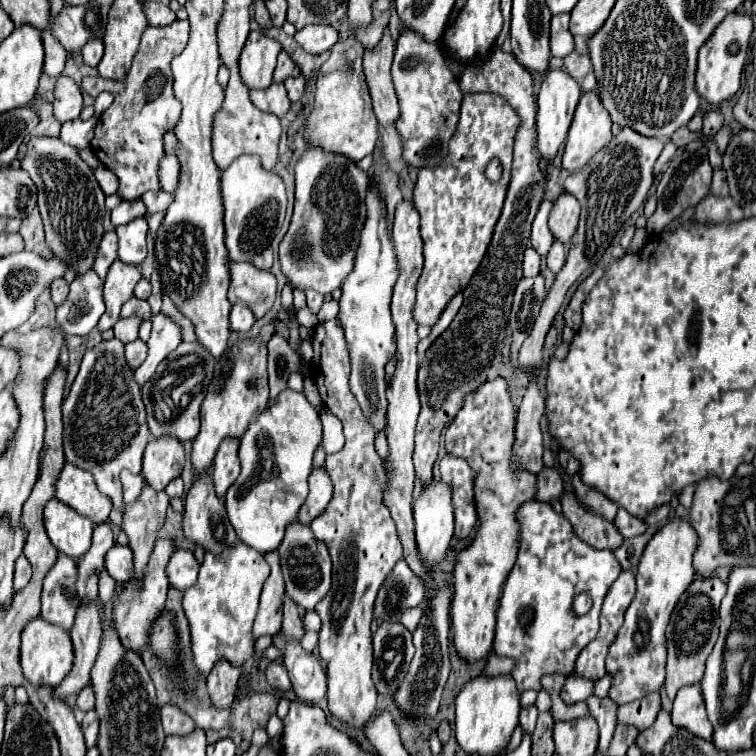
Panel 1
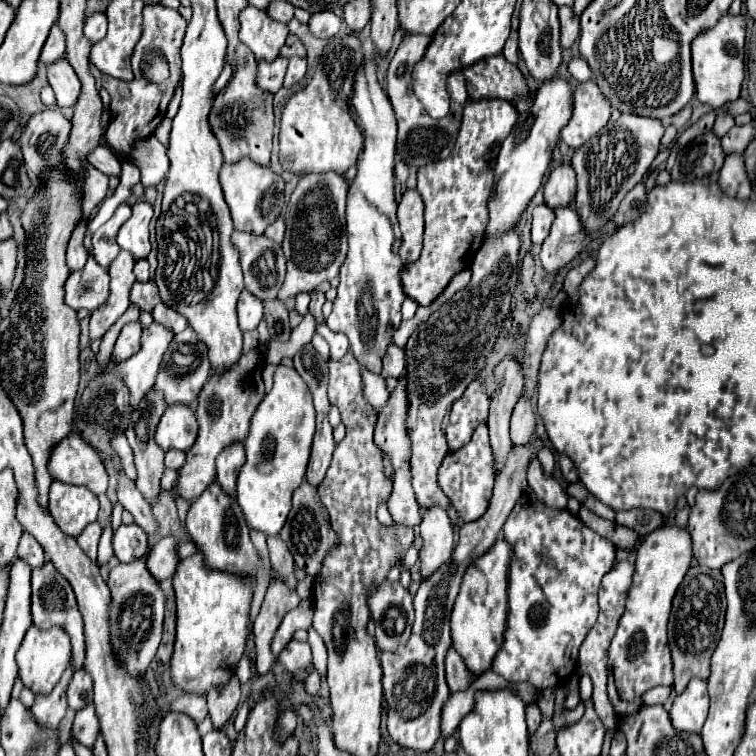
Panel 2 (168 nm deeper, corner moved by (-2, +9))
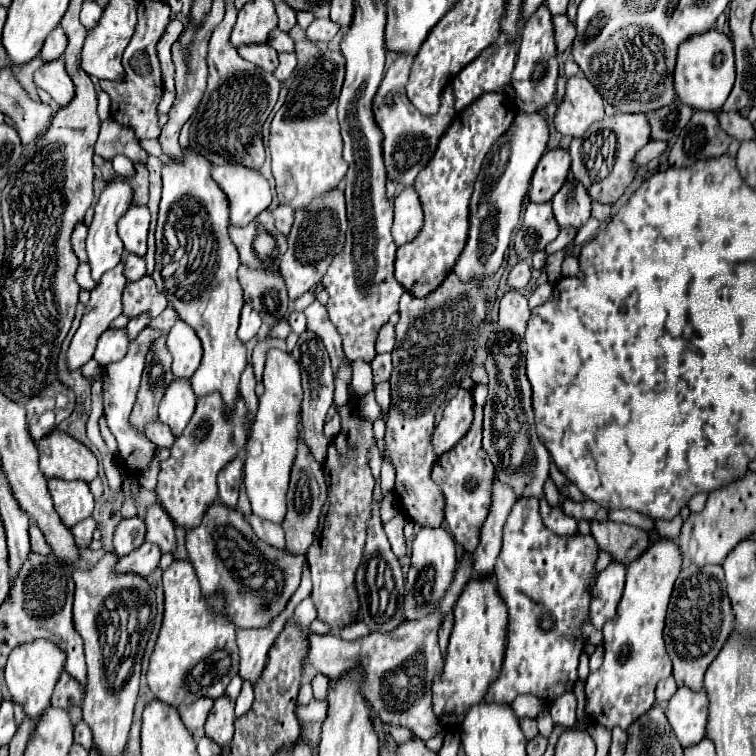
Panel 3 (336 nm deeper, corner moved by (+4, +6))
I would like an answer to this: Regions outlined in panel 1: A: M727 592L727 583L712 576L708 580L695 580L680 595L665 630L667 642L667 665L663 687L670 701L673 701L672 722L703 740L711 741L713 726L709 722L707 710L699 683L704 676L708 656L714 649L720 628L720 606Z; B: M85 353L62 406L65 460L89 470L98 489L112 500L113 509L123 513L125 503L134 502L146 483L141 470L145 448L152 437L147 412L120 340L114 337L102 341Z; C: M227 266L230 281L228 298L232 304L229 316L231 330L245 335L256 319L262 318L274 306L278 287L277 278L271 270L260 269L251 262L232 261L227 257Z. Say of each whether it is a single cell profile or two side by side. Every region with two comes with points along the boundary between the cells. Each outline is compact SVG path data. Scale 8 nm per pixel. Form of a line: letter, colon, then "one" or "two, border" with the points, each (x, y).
A: two, border (698, 684), (684, 686), (675, 695), (674, 700)
B: two, border (140, 473), (135, 473), (127, 468), (120, 473), (124, 503)
C: two, border (232, 305), (234, 303), (245, 305), (257, 318)

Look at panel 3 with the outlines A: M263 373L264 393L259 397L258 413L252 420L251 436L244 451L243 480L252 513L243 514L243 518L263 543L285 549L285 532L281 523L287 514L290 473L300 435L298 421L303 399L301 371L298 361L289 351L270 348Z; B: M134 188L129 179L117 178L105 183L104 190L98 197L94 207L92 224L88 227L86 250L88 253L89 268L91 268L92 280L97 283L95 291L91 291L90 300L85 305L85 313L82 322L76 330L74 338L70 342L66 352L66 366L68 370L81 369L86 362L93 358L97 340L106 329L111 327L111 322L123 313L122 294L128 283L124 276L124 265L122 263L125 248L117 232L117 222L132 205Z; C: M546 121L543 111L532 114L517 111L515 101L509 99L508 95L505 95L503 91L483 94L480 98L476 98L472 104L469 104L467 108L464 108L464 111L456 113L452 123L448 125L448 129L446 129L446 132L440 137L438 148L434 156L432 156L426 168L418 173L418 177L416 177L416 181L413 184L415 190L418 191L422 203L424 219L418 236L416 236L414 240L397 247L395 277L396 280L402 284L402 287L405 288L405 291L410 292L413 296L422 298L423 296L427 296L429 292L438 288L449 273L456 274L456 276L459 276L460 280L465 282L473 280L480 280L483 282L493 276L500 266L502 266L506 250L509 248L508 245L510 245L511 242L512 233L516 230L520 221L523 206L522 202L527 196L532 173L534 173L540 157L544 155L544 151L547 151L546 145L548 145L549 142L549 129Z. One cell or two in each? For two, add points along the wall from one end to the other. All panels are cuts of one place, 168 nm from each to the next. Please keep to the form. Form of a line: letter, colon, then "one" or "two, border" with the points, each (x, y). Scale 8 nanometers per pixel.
A: two, border (252, 513), (266, 519), (280, 524)
B: two, border (121, 261), (108, 269), (97, 283)
C: two, border (517, 111), (480, 164), (468, 204), (467, 238), (451, 267), (451, 272)

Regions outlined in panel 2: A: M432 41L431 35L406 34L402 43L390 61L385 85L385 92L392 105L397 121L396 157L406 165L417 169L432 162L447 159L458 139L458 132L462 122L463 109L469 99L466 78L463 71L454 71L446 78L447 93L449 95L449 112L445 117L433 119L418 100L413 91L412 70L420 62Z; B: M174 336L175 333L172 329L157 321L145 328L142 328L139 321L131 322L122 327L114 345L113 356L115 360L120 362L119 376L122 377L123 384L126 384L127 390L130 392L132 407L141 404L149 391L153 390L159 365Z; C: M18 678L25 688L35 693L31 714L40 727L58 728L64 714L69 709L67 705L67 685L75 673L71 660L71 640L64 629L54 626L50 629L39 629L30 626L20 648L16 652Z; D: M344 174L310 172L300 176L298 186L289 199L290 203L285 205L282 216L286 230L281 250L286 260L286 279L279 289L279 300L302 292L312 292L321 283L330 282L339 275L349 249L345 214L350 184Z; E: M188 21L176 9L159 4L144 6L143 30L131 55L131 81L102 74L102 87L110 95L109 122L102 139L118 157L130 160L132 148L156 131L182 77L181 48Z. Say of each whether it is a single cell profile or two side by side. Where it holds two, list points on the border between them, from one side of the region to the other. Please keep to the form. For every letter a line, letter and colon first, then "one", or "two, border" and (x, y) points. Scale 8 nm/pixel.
A: one
B: two, border (143, 328), (139, 348), (120, 363)
C: two, border (71, 660), (57, 682), (47, 693), (35, 694)
D: one
E: one

